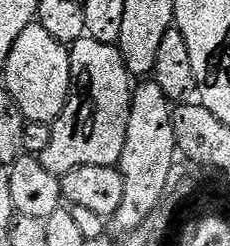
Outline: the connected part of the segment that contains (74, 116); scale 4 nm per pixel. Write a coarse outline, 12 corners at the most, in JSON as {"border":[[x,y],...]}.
{"border":[[82,37],[73,92],[38,159],[56,175],[118,166],[133,78],[118,45]]}

